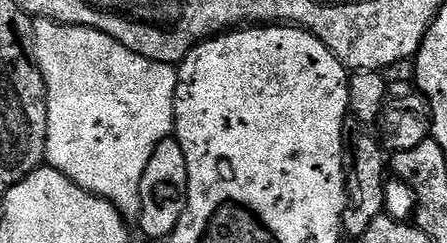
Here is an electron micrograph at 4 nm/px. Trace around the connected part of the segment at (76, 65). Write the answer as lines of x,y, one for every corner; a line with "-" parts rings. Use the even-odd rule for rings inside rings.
44,18
33,20
31,52
45,80
45,93
49,99
45,143
48,167
71,178
75,186
108,200
122,216
140,217
143,170
147,170
147,162
151,162
155,146
170,139
175,132
173,103
177,68
143,58
94,28
82,24
56,24

